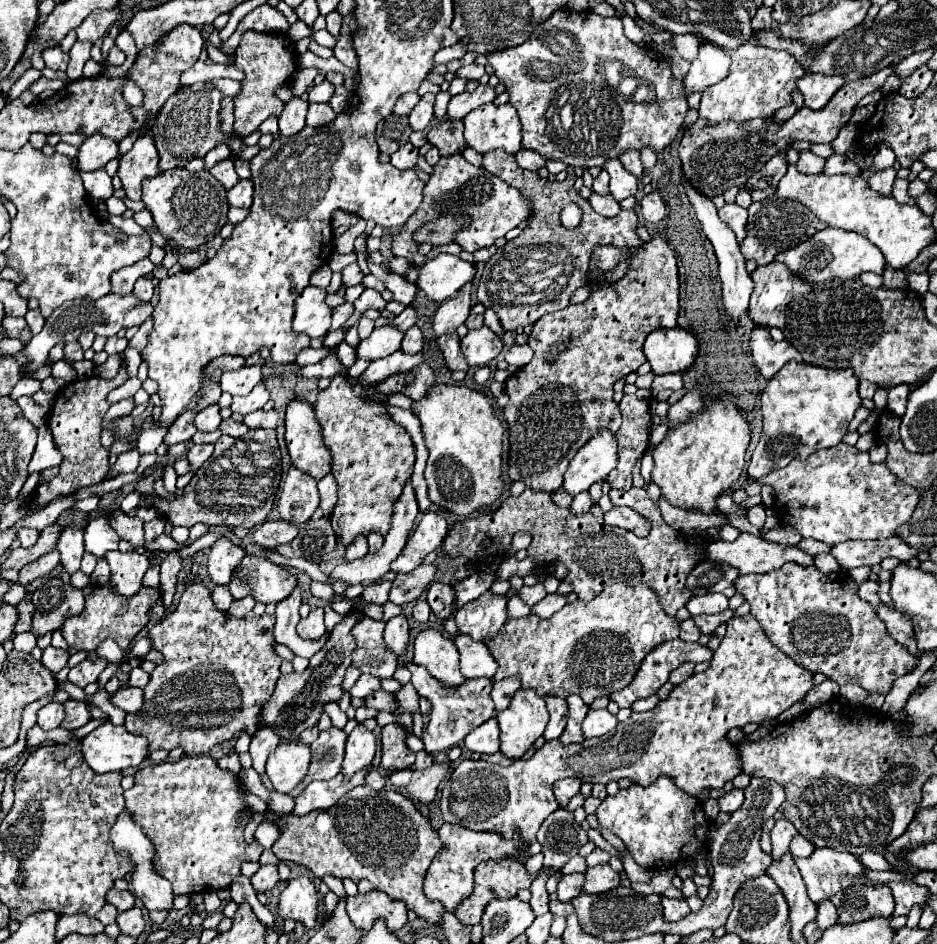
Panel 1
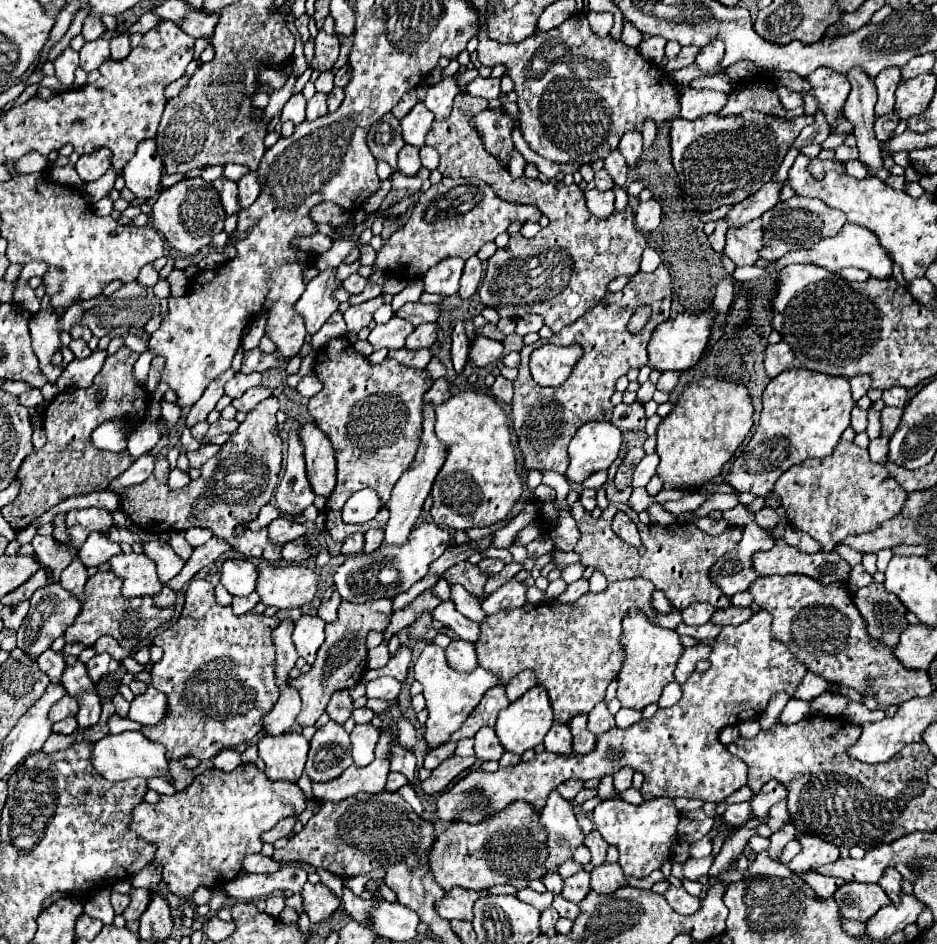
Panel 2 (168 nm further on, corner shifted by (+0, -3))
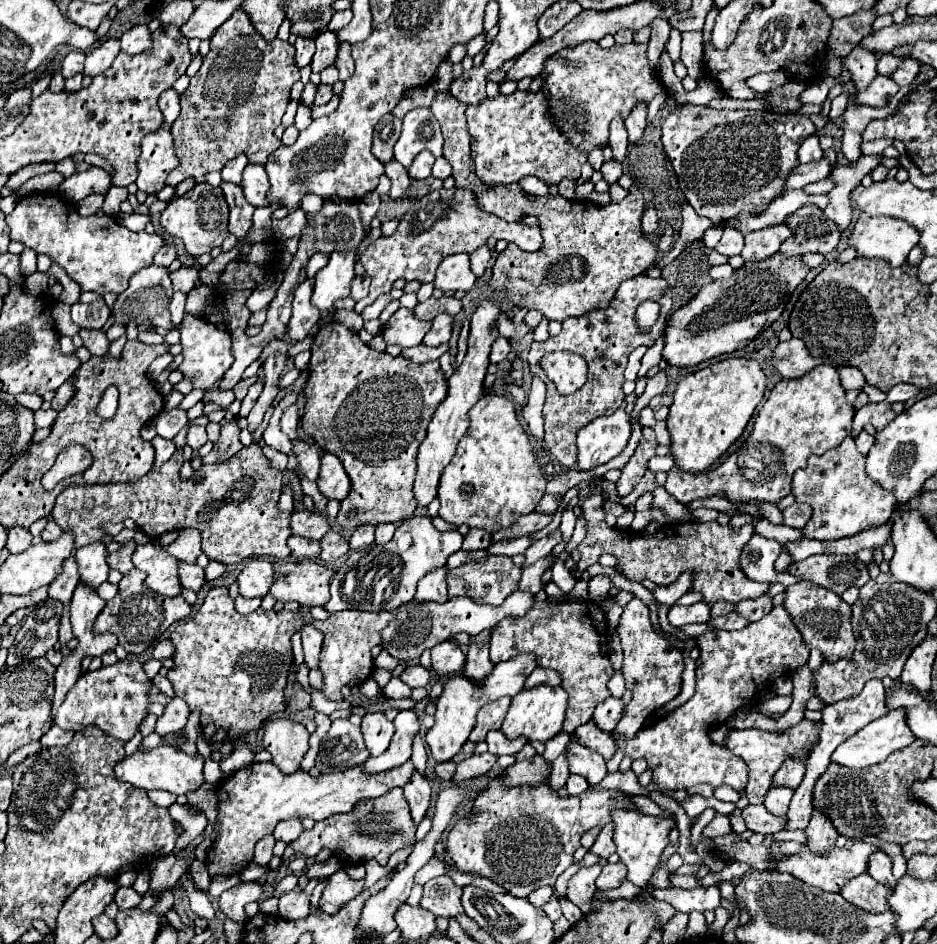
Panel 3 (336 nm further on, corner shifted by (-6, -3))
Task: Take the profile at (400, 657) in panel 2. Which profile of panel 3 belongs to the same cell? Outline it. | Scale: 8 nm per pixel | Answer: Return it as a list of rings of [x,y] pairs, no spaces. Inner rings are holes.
[[[412,665],[412,667],[406,667],[404,669],[404,673],[400,675],[400,679],[406,685],[410,685],[412,689],[414,687],[426,687],[428,681],[430,681],[430,673],[424,667],[420,667],[420,665]]]

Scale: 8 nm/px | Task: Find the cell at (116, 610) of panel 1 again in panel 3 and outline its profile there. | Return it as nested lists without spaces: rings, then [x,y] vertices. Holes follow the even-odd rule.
[[[132,569],[122,577],[118,583],[118,593],[114,599],[106,603],[106,607],[100,611],[94,631],[96,633],[114,633],[120,641],[120,645],[126,649],[130,655],[140,655],[148,647],[152,647],[162,633],[176,621],[188,617],[192,607],[184,601],[184,597],[166,597],[166,595],[156,595],[154,591],[148,591],[144,587],[144,571]]]

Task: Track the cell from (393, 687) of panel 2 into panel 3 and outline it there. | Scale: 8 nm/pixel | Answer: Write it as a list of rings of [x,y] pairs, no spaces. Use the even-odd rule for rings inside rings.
[[[392,677],[388,685],[382,689],[382,693],[390,699],[408,699],[412,695],[412,689],[400,677]]]

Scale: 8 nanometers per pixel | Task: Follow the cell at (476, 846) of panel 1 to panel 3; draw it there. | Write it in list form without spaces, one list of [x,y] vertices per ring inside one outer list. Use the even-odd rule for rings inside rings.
[[[500,777],[490,779],[488,787],[478,793],[474,801],[476,821],[468,821],[466,817],[458,819],[452,831],[446,839],[446,851],[450,853],[454,865],[460,871],[474,871],[482,877],[492,879],[500,887],[504,887],[508,893],[516,897],[526,897],[538,887],[552,887],[558,879],[558,875],[572,865],[572,855],[580,847],[580,837],[588,829],[596,825],[606,825],[610,821],[610,813],[614,809],[636,809],[630,795],[624,791],[612,791],[612,789],[586,789],[578,797],[560,797],[550,789],[548,783],[538,785],[520,785],[520,787],[508,787]]]

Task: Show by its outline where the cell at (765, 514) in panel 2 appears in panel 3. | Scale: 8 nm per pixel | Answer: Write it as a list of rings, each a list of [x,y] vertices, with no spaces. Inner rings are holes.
[[[794,503],[782,513],[784,513],[784,525],[794,529],[804,529],[804,523],[808,523],[808,517],[812,517],[812,509],[806,503]]]

